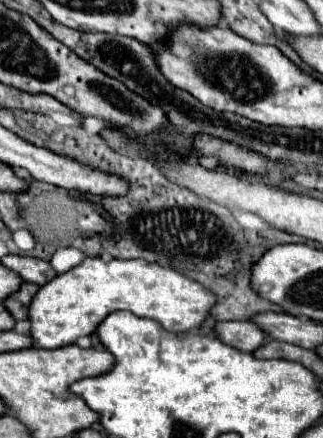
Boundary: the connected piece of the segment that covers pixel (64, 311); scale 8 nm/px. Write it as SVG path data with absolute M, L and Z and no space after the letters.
M86 257L78 267L40 287L30 305L30 335L34 339L34 347L56 349L72 345L78 337L92 335L110 313L120 309L138 317L156 319L164 329L180 333L198 329L214 305L216 295L210 289L188 279L176 269L136 259L102 261L100 257Z

